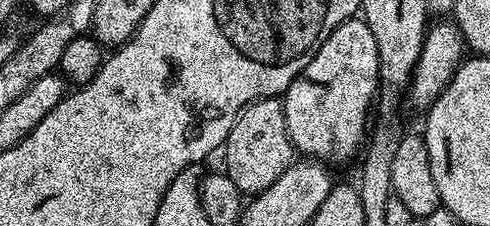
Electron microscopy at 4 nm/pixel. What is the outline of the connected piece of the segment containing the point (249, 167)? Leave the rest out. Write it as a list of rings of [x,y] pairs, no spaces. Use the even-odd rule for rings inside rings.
[[[281,99],[253,100],[244,110],[240,110],[240,114],[226,139],[225,152],[226,165],[224,165],[224,171],[226,176],[232,178],[232,182],[236,182],[236,186],[243,194],[257,194],[268,190],[268,186],[272,186],[276,182],[276,178],[280,178],[280,174],[284,174],[284,170],[288,170],[288,166],[294,163],[296,159],[295,146],[288,138]]]

